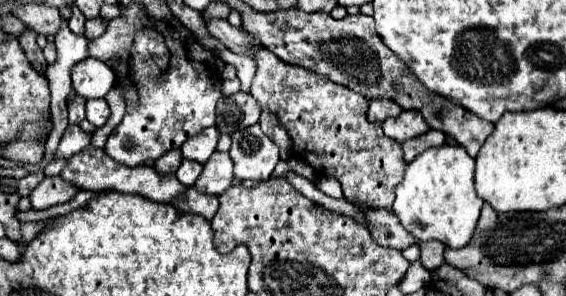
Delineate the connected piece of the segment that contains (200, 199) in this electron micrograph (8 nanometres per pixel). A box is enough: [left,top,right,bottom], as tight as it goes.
[172,188,218,220]

